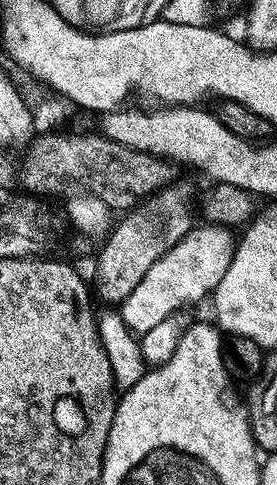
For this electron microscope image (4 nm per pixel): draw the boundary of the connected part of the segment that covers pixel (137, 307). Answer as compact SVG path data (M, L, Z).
M198 222L178 241L171 241L171 245L167 245L167 249L156 257L156 262L152 262L152 270L140 278L140 286L136 286L136 290L132 290L132 294L122 301L121 323L134 334L144 333L152 326L158 326L163 316L178 304L177 300L184 299L189 292L198 292L201 288L213 289L224 274L228 274L240 240L245 237L250 223Z

